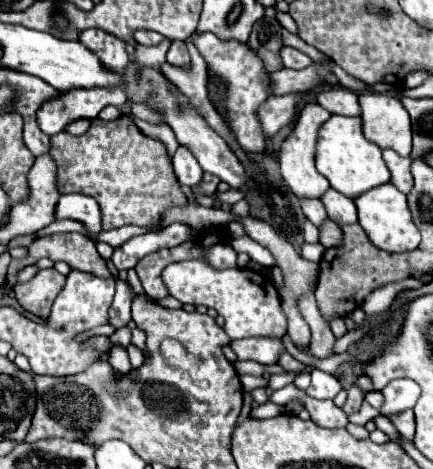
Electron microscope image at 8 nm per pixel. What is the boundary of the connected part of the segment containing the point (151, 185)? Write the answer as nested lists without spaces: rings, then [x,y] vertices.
[[[123,115],[121,119],[111,121],[111,123],[103,123],[103,119],[95,117],[95,119],[91,119],[87,133],[83,133],[79,137],[61,131],[51,137],[49,153],[57,163],[59,193],[91,195],[101,207],[105,231],[117,229],[123,225],[139,225],[139,227],[157,231],[161,217],[167,209],[187,205],[187,195],[183,193],[181,183],[177,181],[177,177],[173,173],[173,165],[171,165],[165,143],[141,133],[133,121],[133,115]]]

